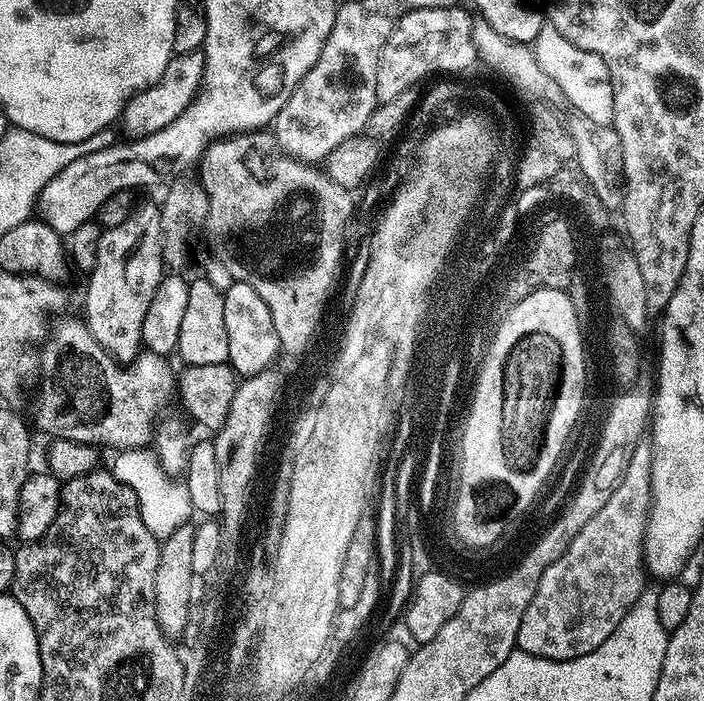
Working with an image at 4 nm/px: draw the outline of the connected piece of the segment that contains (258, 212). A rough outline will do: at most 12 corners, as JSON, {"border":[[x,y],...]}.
{"border":[[264,130],[198,164],[217,262],[308,344],[346,189]]}

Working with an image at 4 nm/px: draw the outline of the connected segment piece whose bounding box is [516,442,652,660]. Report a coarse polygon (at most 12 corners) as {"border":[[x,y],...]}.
{"border":[[652,450],[542,574],[516,648],[590,654],[646,587]]}

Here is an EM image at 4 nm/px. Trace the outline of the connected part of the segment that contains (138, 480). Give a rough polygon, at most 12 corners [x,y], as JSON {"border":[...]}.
{"border":[[148,448],[115,453],[110,471],[165,538],[193,519],[183,479]]}

